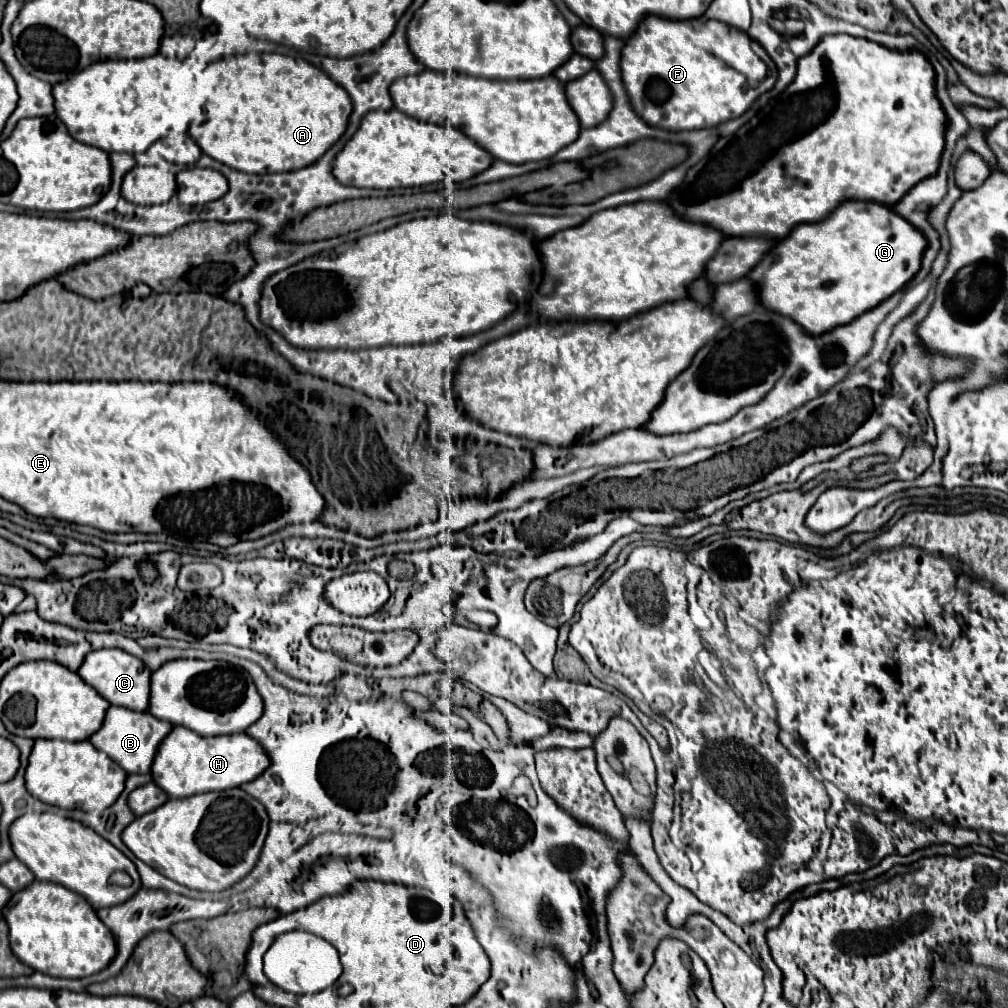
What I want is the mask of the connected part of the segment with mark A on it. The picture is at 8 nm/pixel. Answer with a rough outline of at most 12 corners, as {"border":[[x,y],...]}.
{"border":[[282,54],[206,68],[204,154],[248,172],[316,162],[352,100]]}

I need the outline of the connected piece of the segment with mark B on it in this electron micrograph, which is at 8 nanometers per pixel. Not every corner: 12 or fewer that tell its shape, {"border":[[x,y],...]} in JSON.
{"border":[[110,706],[90,738],[128,774],[148,774],[172,724]]}

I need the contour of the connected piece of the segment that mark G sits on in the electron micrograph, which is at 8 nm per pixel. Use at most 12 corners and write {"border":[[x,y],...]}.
{"border":[[848,200],[748,278],[818,336],[920,270],[924,234]]}

